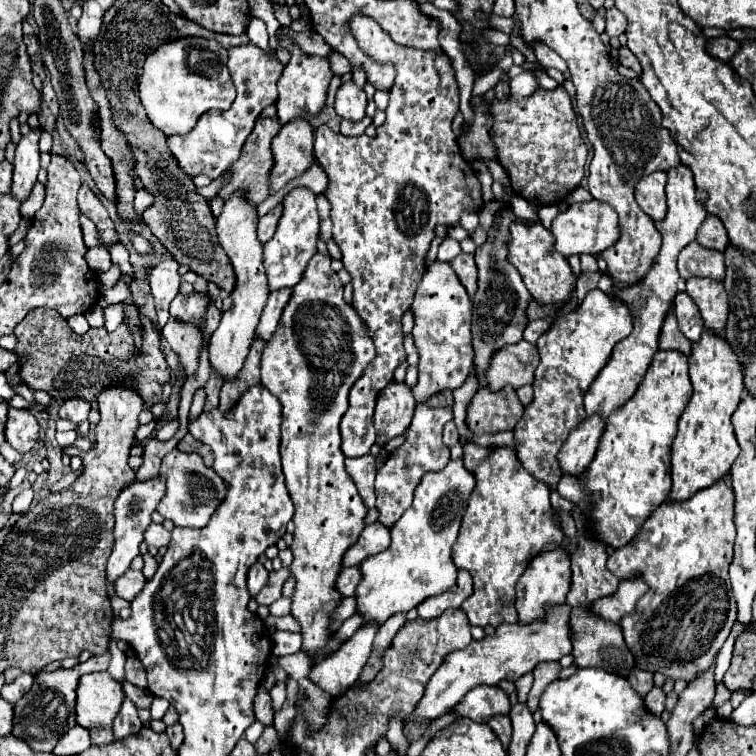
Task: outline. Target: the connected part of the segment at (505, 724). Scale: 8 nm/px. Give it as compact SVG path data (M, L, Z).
M494 716L488 726L496 732L496 736L502 740L504 746L510 744L510 736L512 736L512 722L508 716Z

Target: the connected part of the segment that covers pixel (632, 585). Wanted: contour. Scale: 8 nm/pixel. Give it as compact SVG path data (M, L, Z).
M640 576L622 580L618 590L612 596L594 600L590 610L608 622L620 624L622 616L634 614L634 606L638 604L638 598L642 598L642 594L646 594L646 590L648 590L648 586L646 586L646 582L642 582Z

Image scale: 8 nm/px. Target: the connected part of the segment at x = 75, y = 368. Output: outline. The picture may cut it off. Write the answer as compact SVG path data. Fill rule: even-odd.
M38 308L26 314L26 318L16 326L18 346L14 352L26 358L20 376L26 386L34 390L46 390L52 398L84 398L94 402L98 394L110 386L128 384L142 396L146 406L154 406L162 400L162 388L170 380L170 368L166 356L160 348L160 328L148 316L140 314L142 322L142 346L136 352L130 324L122 322L116 332L106 332L106 328L90 328L84 336L78 336L68 326L56 310Z

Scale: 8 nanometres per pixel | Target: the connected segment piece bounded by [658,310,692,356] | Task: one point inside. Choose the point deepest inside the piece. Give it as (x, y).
(671, 338)

